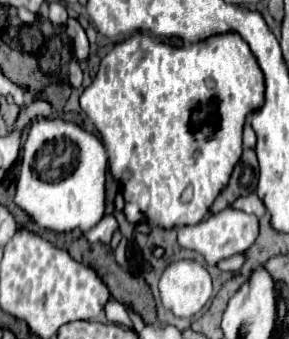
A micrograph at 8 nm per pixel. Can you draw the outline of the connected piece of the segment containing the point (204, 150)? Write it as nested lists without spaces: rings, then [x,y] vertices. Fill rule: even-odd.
[[[136,33],[130,39],[118,43],[102,59],[96,79],[92,81],[92,85],[88,89],[84,89],[84,93],[80,97],[82,109],[88,113],[90,121],[94,123],[94,127],[102,135],[102,141],[104,141],[104,147],[106,147],[106,153],[108,153],[110,171],[122,183],[124,199],[136,203],[144,211],[144,215],[148,217],[150,223],[160,225],[160,227],[166,227],[166,229],[170,229],[170,227],[182,227],[182,225],[196,225],[196,223],[200,223],[208,215],[210,205],[214,203],[214,199],[218,197],[218,193],[228,183],[228,179],[232,175],[232,169],[238,163],[240,155],[242,155],[242,125],[244,125],[244,119],[246,119],[248,113],[252,113],[254,109],[258,109],[262,103],[264,103],[264,75],[262,75],[262,71],[260,71],[260,67],[256,63],[256,57],[252,55],[248,43],[238,33],[214,35],[214,37],[208,37],[208,39],[192,45],[192,47],[172,47],[172,45],[166,45],[160,39],[154,39],[154,37],[146,35],[146,33]],[[204,105],[206,107],[216,107],[216,117],[212,119],[212,121],[216,121],[216,129],[196,129],[192,125],[192,113],[194,111],[200,111]]]

